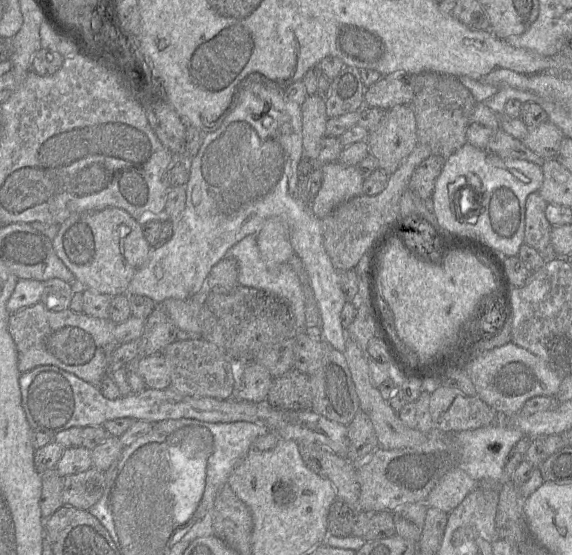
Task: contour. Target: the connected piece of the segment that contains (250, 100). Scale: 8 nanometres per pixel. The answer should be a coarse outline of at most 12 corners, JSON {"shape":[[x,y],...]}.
{"shape":[[241,88],[188,161],[171,239],[125,294],[204,292],[267,219],[288,224],[344,352],[342,272],[297,193],[301,105]]}

